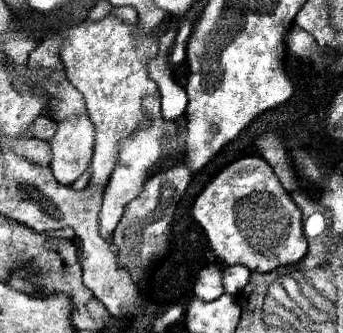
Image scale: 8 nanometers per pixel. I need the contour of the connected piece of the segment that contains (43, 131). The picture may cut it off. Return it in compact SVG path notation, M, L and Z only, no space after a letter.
M39 118L39 120L33 124L31 132L33 132L33 136L37 136L37 138L49 140L51 134L55 134L55 126L57 126L57 124L55 124L51 118Z

